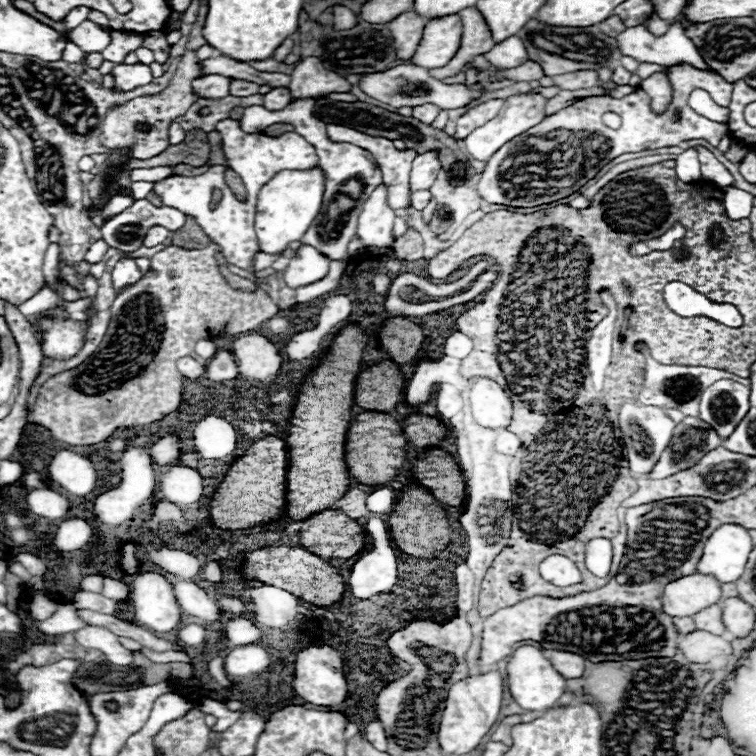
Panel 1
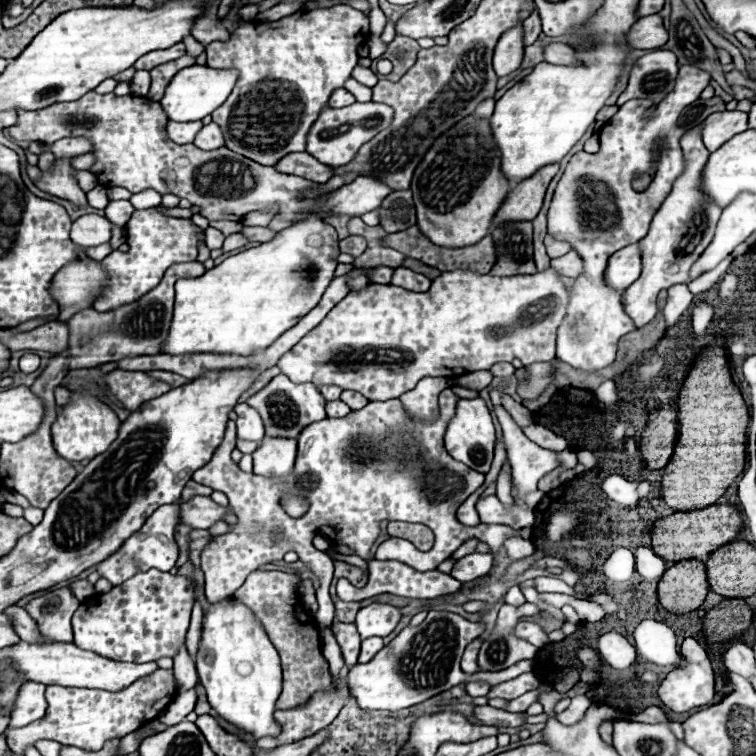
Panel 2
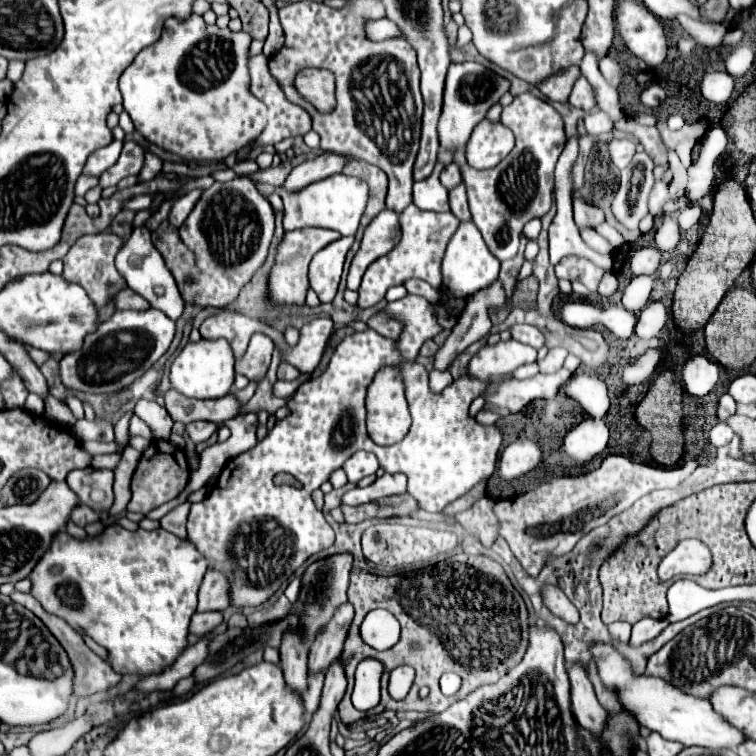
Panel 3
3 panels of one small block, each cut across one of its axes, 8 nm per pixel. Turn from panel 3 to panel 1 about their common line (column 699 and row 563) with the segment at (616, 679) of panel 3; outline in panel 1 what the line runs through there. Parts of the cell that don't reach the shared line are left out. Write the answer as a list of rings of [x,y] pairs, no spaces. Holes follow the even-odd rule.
[[[724,524],[712,532],[708,544],[704,544],[704,554],[696,566],[696,572],[714,576],[720,584],[736,582],[748,562],[748,554],[754,544],[746,528],[738,524]]]

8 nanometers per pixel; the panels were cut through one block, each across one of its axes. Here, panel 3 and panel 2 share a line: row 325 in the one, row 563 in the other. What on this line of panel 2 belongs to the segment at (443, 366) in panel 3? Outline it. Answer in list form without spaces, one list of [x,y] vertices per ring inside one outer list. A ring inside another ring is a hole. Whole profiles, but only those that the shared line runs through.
[[[474,552],[474,554],[468,554],[468,556],[460,558],[454,564],[450,576],[460,580],[460,582],[470,582],[470,580],[476,580],[476,578],[484,576],[490,568],[492,568],[492,554]]]

